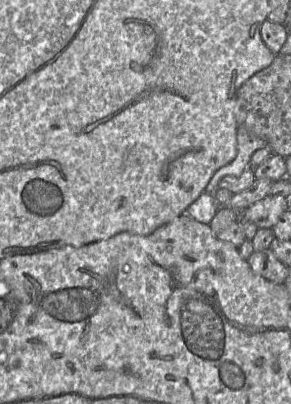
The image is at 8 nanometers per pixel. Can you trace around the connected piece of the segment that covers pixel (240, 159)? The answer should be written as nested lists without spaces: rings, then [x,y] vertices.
[[[238,126],[237,156],[232,162],[215,172],[206,188],[206,192],[214,196],[216,187],[219,186],[219,182],[224,176],[239,176],[244,172],[244,170],[251,168],[250,162],[253,153],[265,146],[267,146],[265,140],[250,133],[245,127]]]

